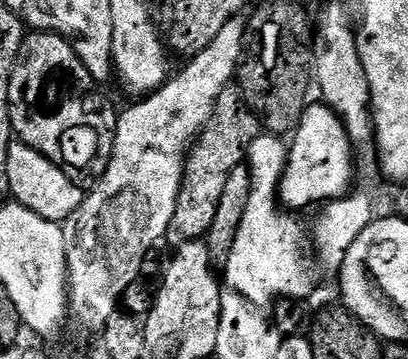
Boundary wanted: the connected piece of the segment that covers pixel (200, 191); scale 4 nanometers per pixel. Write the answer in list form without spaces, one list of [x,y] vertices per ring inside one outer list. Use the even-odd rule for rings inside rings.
[[[224,89],[213,108],[213,114],[187,154],[185,178],[181,180],[177,210],[168,231],[168,236],[174,237],[174,242],[195,241],[208,234],[220,211],[220,200],[229,174],[246,160],[250,143],[260,137],[262,132],[262,122],[245,104],[240,89]]]

